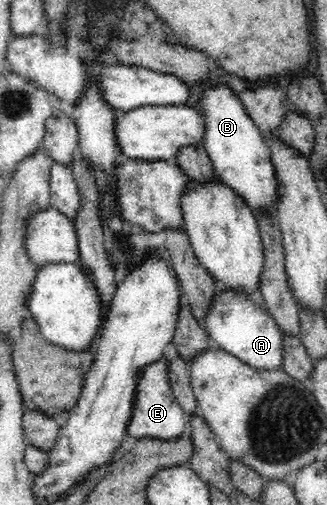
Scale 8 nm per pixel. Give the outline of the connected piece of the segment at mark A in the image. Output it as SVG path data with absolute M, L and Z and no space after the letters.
M218 284L211 304L203 317L204 328L214 347L238 357L257 368L281 368L283 363L283 332L258 296L225 288Z

